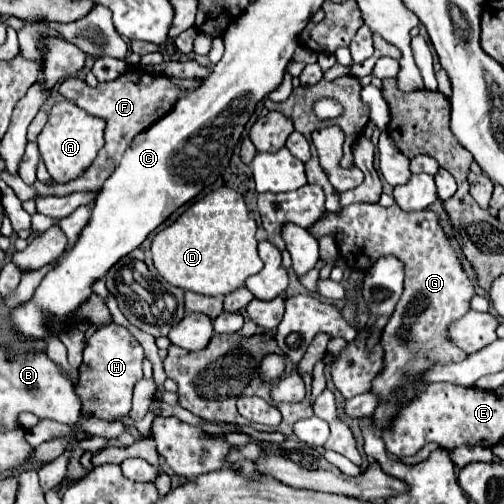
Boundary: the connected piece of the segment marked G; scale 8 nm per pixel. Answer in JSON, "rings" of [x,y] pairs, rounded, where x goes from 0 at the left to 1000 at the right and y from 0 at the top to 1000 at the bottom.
{"rings":[[[698,403],[667,423],[643,423],[611,462],[627,474],[647,466],[663,470],[679,514],[710,538],[730,538],[750,510],[762,506],[782,506],[802,522],[802,581],[758,657],[758,736],[742,748],[734,772],[734,780],[750,784],[750,804],[734,831],[746,851],[762,855],[794,812],[841,776],[841,748],[857,724],[889,724],[925,708],[925,700],[893,677],[889,649],[933,617],[933,597],[944,585],[940,558],[925,546],[869,423],[853,415],[802,423],[786,403],[778,411]]]}

